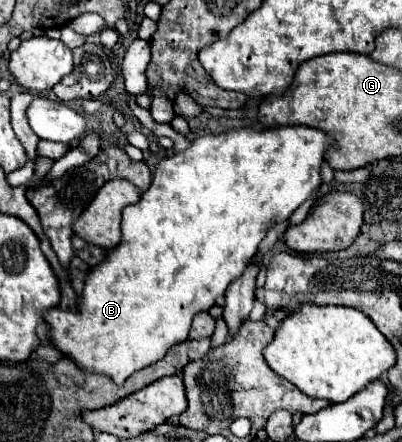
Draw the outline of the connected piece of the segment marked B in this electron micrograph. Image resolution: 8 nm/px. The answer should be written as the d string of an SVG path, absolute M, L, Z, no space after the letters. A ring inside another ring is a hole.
M284 125L284 127L272 127L272 129L254 129L254 127L238 127L238 129L230 129L224 131L220 135L202 135L198 139L192 141L192 145L174 155L174 157L164 157L154 173L152 185L150 189L142 195L142 199L130 207L124 209L122 213L122 241L116 249L108 251L106 261L102 261L100 265L92 267L90 275L86 277L86 287L82 297L78 299L78 307L80 307L80 315L72 313L72 311L62 311L58 307L50 309L44 313L46 323L50 323L52 327L52 343L66 353L68 357L72 357L80 367L84 367L86 371L96 371L96 373L104 373L110 375L118 385L124 383L134 371L140 371L142 367L148 367L150 363L156 363L158 359L162 359L166 355L166 351L188 339L188 331L190 331L190 321L196 313L200 311L208 311L218 297L224 295L224 291L228 289L228 285L242 275L242 271L246 271L250 259L254 257L260 241L266 237L268 229L272 229L276 223L288 221L290 215L308 199L314 197L314 193L320 189L322 185L322 175L320 175L320 167L324 163L324 155L326 151L334 145L334 139L330 135L326 135L320 129L308 127L308 125Z

